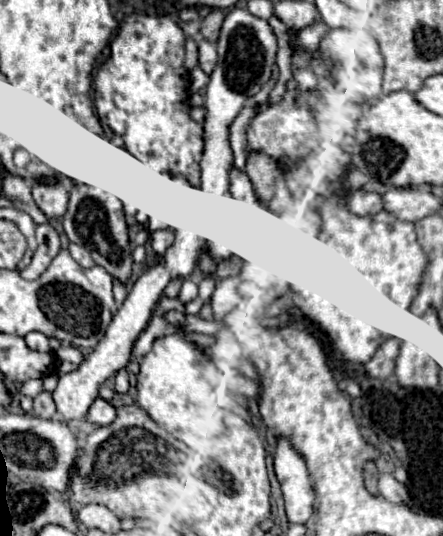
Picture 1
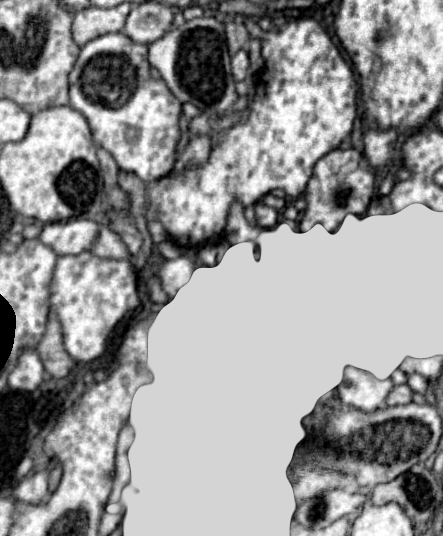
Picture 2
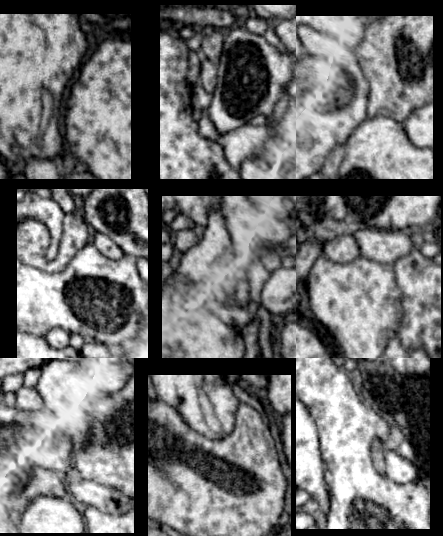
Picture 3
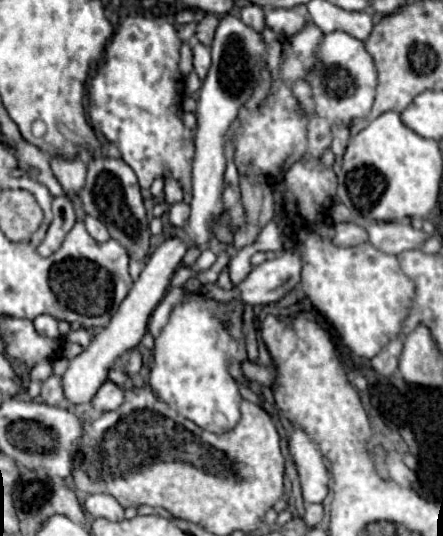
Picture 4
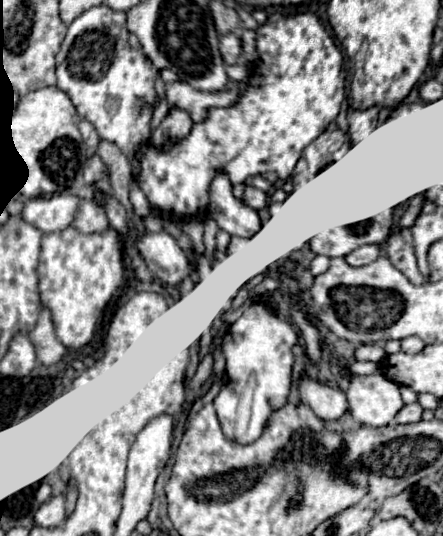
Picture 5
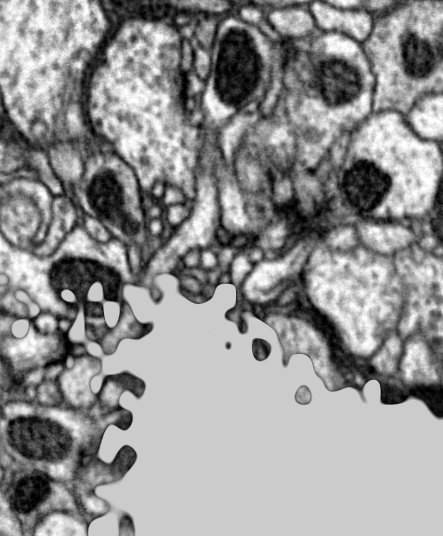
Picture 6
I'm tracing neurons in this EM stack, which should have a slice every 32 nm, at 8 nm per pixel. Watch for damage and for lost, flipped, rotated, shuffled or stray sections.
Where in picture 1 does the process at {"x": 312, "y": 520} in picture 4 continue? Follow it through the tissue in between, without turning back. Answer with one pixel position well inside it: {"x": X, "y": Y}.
{"x": 295, "y": 535}

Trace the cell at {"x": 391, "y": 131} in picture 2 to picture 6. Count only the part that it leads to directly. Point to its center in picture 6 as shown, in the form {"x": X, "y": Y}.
{"x": 66, "y": 161}

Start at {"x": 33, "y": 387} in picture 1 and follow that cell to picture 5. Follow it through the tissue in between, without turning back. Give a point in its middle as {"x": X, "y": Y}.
{"x": 428, "y": 402}

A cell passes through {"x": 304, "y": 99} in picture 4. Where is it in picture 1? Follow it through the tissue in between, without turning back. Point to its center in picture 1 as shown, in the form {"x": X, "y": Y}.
{"x": 306, "y": 79}

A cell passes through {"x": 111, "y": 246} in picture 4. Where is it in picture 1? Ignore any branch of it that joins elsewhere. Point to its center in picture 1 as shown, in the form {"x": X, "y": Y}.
{"x": 72, "y": 305}

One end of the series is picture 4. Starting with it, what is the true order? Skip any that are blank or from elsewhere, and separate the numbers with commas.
4, 1, 6, 3, 5, 2

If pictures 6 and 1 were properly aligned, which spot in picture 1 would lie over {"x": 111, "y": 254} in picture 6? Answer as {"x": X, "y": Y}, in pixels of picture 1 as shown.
{"x": 96, "y": 280}

